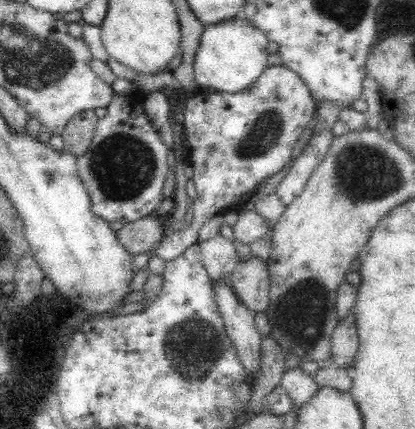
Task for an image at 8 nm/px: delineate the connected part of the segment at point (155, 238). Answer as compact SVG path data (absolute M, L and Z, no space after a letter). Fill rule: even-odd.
M171 214L164 218L145 217L123 224L123 228L115 233L117 240L123 244L127 252L133 255L149 252L165 235L166 222L170 217Z

